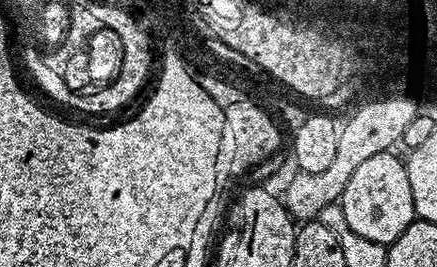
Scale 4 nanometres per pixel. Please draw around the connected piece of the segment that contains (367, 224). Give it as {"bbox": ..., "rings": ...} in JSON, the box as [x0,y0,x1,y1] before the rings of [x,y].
{"bbox":[339,151,415,246],"rings":[[[392,151],[380,152],[375,158],[367,158],[367,162],[361,163],[355,174],[351,174],[351,182],[347,182],[347,190],[343,190],[339,201],[343,218],[355,234],[386,246],[394,244],[415,219],[405,160],[393,155]]]}

